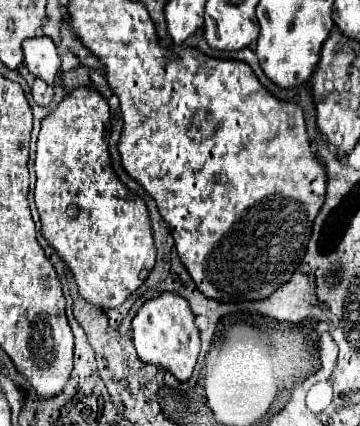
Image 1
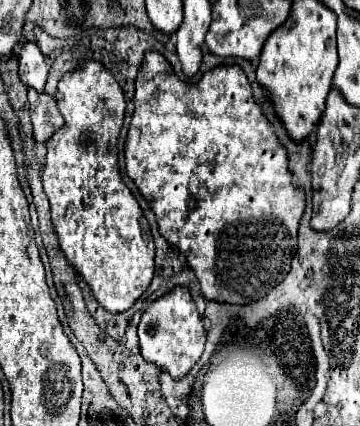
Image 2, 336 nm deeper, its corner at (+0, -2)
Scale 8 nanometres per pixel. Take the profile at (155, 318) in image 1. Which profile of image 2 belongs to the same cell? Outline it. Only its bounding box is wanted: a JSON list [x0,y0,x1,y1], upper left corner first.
[139,288,205,378]

